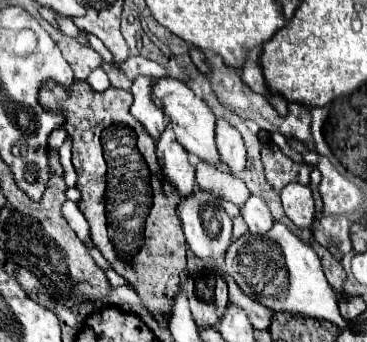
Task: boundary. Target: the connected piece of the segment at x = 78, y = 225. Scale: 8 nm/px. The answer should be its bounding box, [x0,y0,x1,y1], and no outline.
[63,200,93,246]

